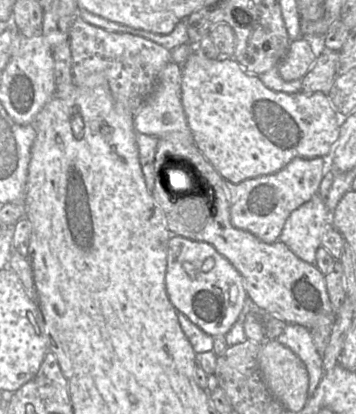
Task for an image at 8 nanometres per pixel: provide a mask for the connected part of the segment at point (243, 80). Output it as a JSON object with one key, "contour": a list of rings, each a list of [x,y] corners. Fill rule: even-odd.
{"contour":[[[193,51],[182,66],[181,100],[192,132],[194,142],[208,162],[228,182],[240,183],[264,175],[273,174],[281,170],[294,158],[314,158],[330,156],[339,137],[339,126],[336,121],[336,110],[332,106],[327,94],[322,92],[297,92],[293,94],[276,92],[267,88],[260,77],[247,73],[232,57],[220,56],[217,59],[208,59],[204,55]]]}

